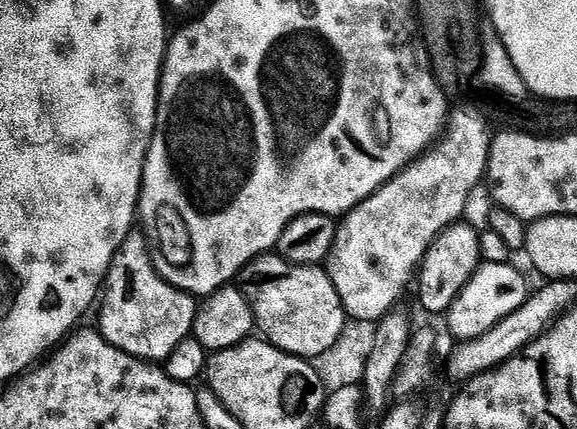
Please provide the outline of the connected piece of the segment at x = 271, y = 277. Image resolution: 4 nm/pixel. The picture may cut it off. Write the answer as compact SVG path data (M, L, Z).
M277 252L254 258L239 273L237 285L253 308L258 333L277 348L298 358L312 360L332 348L345 328L348 316L322 265L302 266L283 259Z

